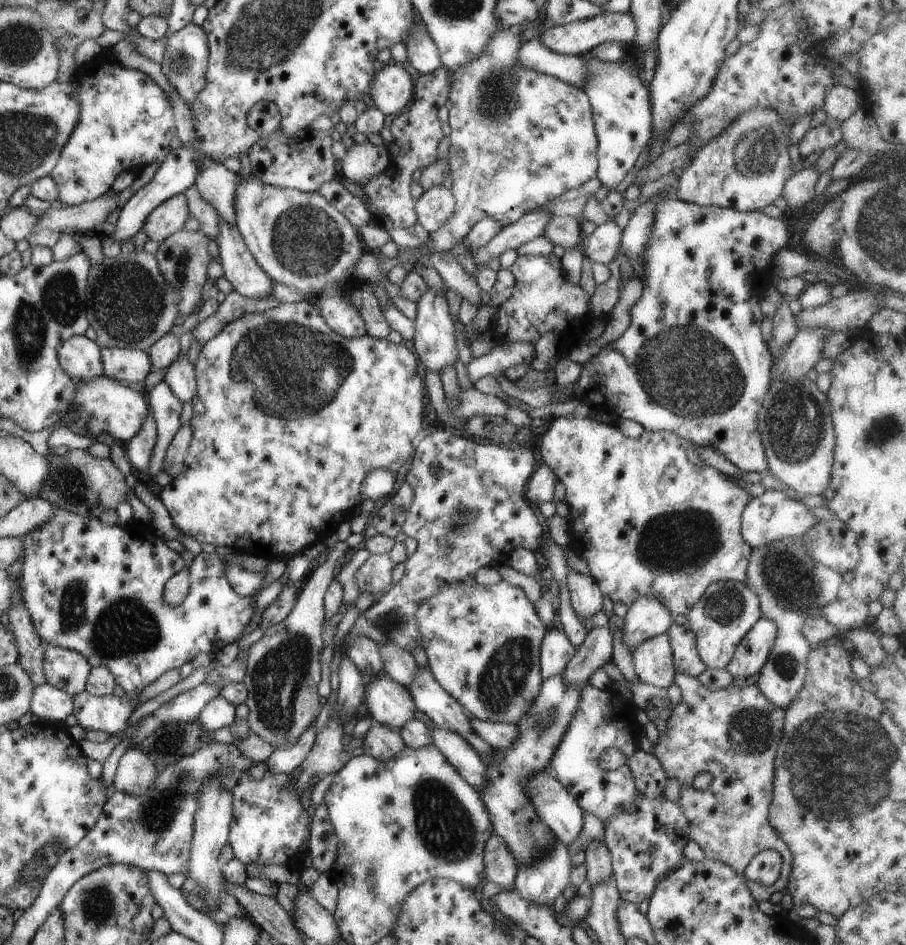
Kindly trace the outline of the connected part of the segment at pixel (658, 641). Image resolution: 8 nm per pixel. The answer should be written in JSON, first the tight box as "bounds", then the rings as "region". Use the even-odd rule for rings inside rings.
{"bounds":[632,632,677,689],"region":[[[667,632],[650,637],[637,646],[632,651],[632,660],[640,683],[667,689],[675,681],[677,672]]]}

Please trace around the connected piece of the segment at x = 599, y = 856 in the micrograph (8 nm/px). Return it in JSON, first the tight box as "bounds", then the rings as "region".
{"bounds":[583,841,613,886],"region":[[[588,841],[583,851],[590,886],[613,877],[612,857],[602,841]]]}

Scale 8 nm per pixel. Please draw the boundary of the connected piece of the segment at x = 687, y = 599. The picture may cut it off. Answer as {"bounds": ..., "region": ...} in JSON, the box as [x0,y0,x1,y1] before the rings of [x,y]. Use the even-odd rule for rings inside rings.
{"bounds":[539,415,753,616],"region":[[[565,415],[552,420],[552,425],[544,434],[539,446],[541,460],[555,472],[557,479],[566,489],[565,502],[569,506],[566,518],[570,526],[571,549],[587,562],[601,593],[608,596],[612,602],[622,602],[629,607],[640,597],[656,597],[673,616],[680,616],[680,614],[687,614],[700,600],[709,584],[718,581],[744,583],[747,579],[747,568],[753,548],[743,539],[741,516],[752,496],[744,488],[739,487],[734,479],[705,464],[698,453],[701,447],[695,445],[690,439],[668,431],[644,431],[640,438],[630,438],[620,432],[617,424],[600,423],[590,418]]]}

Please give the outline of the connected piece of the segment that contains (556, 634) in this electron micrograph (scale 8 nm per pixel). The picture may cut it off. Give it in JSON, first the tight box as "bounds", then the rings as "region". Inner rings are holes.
{"bounds":[539,627,576,678],"region":[[[556,627],[548,630],[541,642],[539,660],[543,678],[561,675],[575,652],[576,647],[570,643],[564,631]]]}

